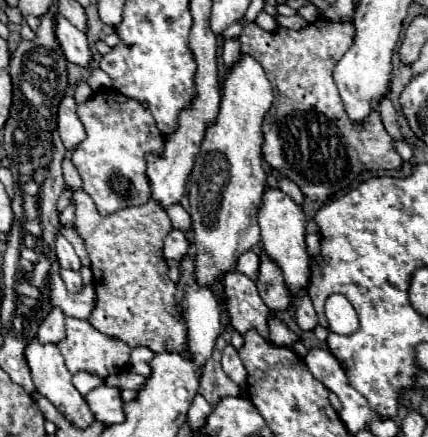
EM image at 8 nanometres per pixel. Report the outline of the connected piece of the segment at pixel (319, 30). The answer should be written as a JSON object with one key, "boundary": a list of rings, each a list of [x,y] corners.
{"boundary":[[[349,18],[343,22],[315,20],[301,30],[277,26],[273,32],[263,30],[261,26],[257,26],[257,22],[247,22],[243,26],[243,32],[239,34],[241,54],[255,56],[255,60],[259,60],[275,94],[275,102],[263,120],[263,158],[283,178],[295,182],[301,192],[313,202],[327,202],[333,194],[347,190],[363,172],[401,170],[403,166],[403,160],[395,150],[395,140],[383,128],[377,104],[373,104],[371,114],[363,122],[353,122],[343,108],[343,100],[333,80],[333,68],[351,48],[353,38],[355,28]]]}

